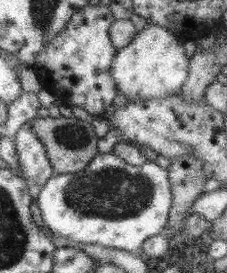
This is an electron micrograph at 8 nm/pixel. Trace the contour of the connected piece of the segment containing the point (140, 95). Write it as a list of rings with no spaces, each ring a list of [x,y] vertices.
[[[147,23],[130,44],[117,50],[110,74],[117,90],[124,93],[129,102],[162,100],[180,94],[188,76],[189,62],[183,40],[178,35],[166,27]]]

